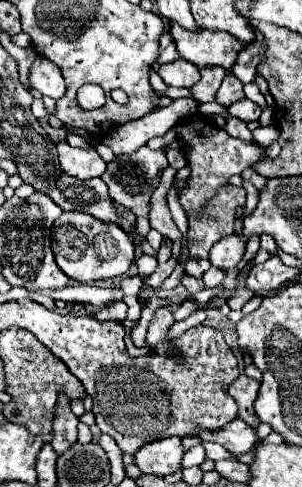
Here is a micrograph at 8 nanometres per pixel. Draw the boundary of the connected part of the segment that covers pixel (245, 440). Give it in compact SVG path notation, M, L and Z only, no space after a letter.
M235 420L235 422L231 422L231 426L225 426L223 430L215 432L215 434L207 434L205 430L199 430L199 438L217 442L235 456L249 452L259 442L255 428L247 426L243 420Z

